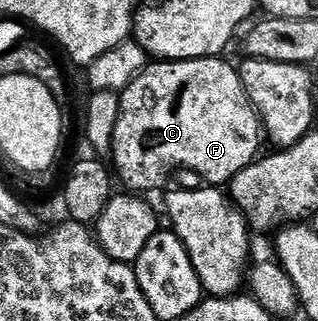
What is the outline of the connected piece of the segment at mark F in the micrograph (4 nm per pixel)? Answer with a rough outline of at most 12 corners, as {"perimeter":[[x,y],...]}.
{"perimeter":[[221,57],[144,67],[194,116],[194,168],[227,185],[257,159],[261,120]]}

